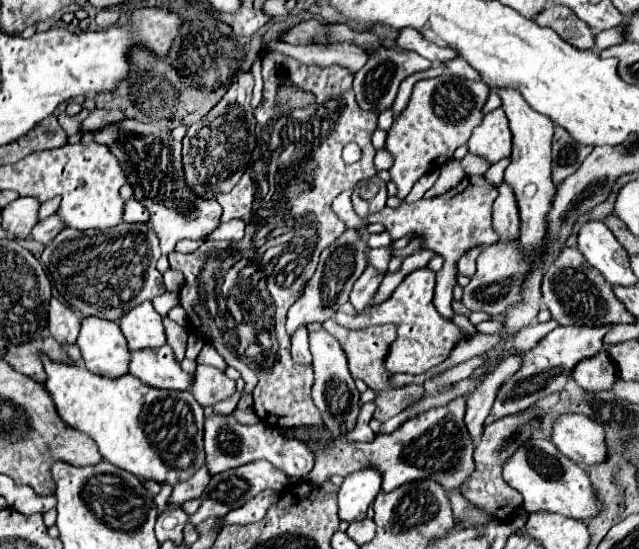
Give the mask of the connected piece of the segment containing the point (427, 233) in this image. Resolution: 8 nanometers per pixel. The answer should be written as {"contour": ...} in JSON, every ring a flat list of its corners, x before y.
{"contour":[[474,175,474,177,464,177,460,181,460,185,444,195,438,195,434,199,420,199,416,203,402,203,400,207,392,209,392,207,384,207,380,213,370,215,370,219,358,219,358,215,354,213,352,206,353,190,346,190,340,193,332,207,334,213,344,221,346,227,360,227,362,223,382,223,392,239,398,239,406,233,416,233,416,235,424,235,424,249,436,251,438,255,444,257,444,267,436,273,436,289,434,289,434,307,438,309,438,313,444,319,452,319,454,311,450,307,452,303,452,285,454,285,454,277,456,277,456,263,458,259,472,247,476,245,492,245,498,241,498,235,494,235,492,229,492,203,498,197,498,189,492,187,482,175]]}

